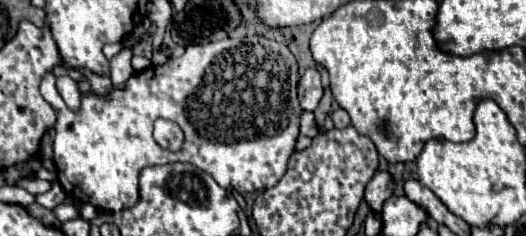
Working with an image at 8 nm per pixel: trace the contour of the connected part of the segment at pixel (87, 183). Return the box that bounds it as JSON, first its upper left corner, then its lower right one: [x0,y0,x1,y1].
[40,35,302,213]

